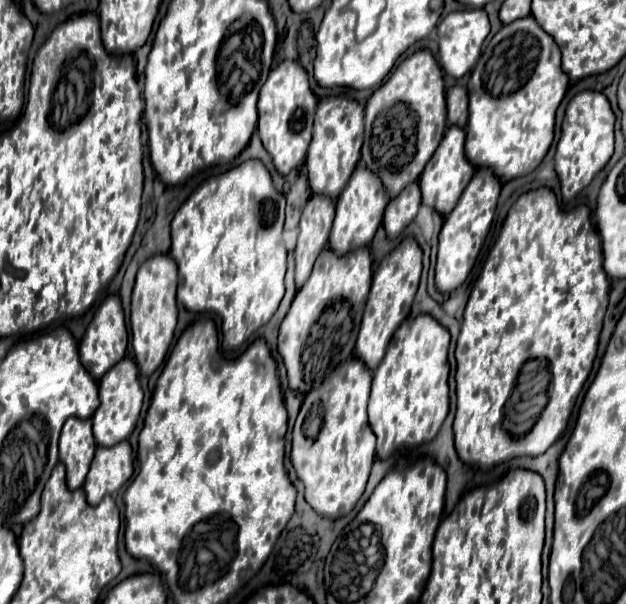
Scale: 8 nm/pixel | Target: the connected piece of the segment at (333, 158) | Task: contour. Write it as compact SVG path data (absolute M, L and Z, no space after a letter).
M326 96L320 100L314 116L314 136L306 156L308 183L314 194L324 194L336 200L346 186L356 162L360 160L360 148L364 138L364 106L346 96Z

